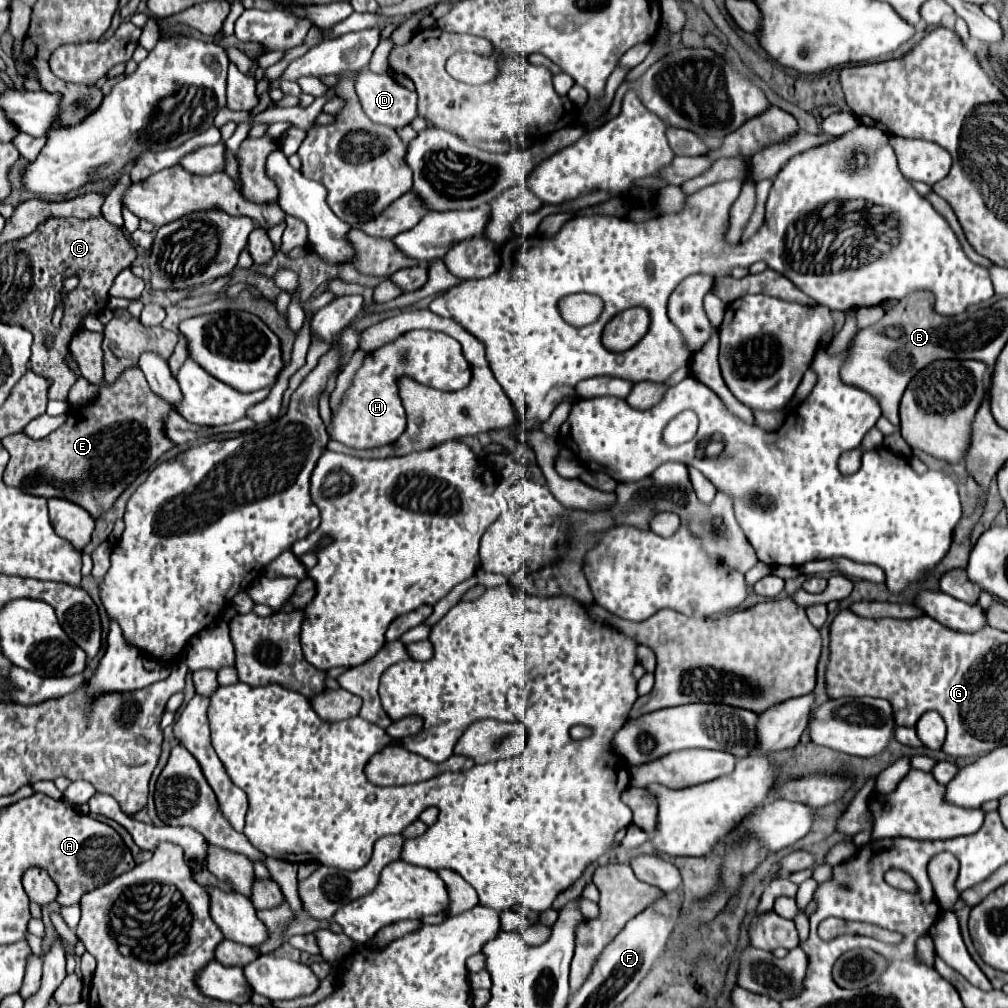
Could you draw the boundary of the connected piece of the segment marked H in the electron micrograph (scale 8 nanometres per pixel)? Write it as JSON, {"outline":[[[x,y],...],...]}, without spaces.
{"outline":[[[409,331],[403,339],[399,339],[399,343],[389,343],[365,355],[339,407],[331,411],[329,437],[355,449],[373,449],[395,443],[407,427],[407,417],[397,387],[399,377],[409,377],[439,391],[459,391],[469,385],[471,367],[463,359],[463,351],[455,339],[435,331]]]}

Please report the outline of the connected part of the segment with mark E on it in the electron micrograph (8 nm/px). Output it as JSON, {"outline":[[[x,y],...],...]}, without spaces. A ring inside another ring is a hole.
{"outline":[[[79,333],[71,339],[71,353],[81,375],[89,383],[99,385],[99,395],[93,401],[93,405],[83,405],[81,409],[69,409],[65,425],[57,427],[45,439],[29,441],[25,433],[13,433],[1,439],[3,447],[11,455],[3,475],[5,485],[17,487],[29,495],[37,495],[45,499],[51,499],[51,497],[69,499],[73,503],[79,503],[83,509],[87,509],[93,519],[99,519],[107,509],[111,509],[113,501],[139,477],[139,473],[147,471],[165,451],[173,447],[173,443],[165,439],[163,425],[161,425],[163,415],[167,415],[171,405],[165,403],[159,395],[155,395],[149,389],[149,383],[145,381],[139,367],[125,369],[115,383],[107,385],[103,381],[103,355],[99,349],[99,341],[101,341],[99,333]]]}

